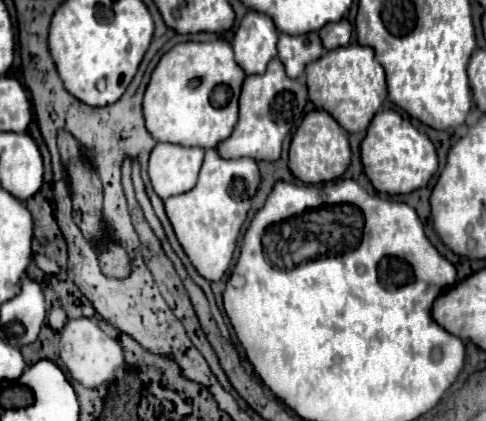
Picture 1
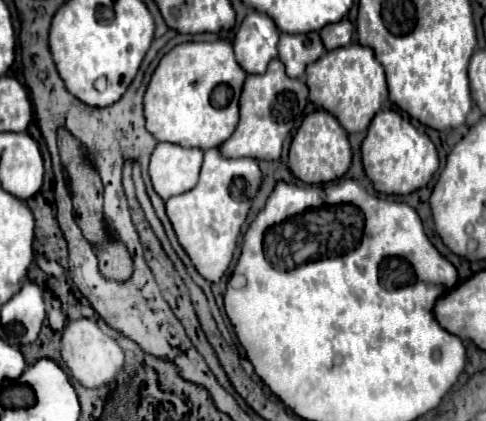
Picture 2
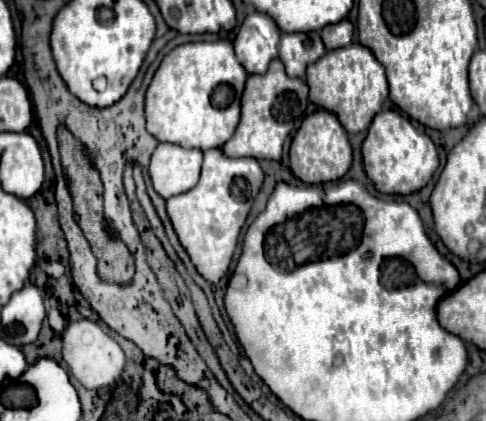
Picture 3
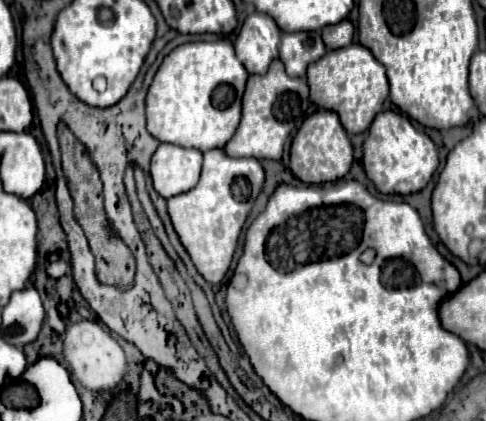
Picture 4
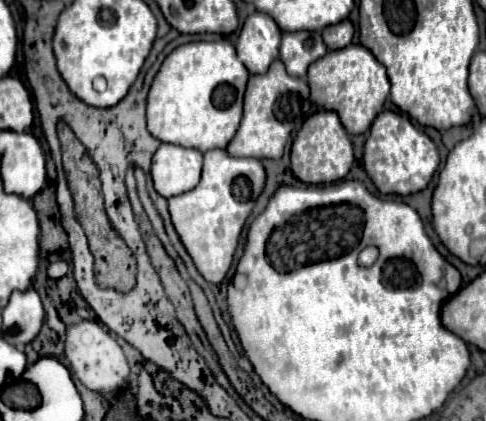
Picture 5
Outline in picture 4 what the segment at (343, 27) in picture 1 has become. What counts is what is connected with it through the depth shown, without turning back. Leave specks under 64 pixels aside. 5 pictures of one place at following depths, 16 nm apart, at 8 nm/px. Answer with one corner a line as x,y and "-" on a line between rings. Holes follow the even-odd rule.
342,20
340,24
332,24
322,30
322,38
328,50
348,46
352,42
352,36
354,36
354,26
350,20

